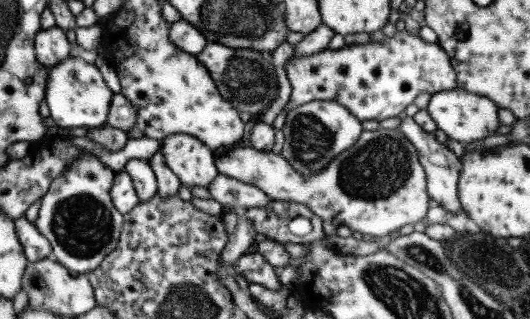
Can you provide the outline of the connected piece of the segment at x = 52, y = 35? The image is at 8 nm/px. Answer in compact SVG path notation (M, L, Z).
M56 25L48 29L39 29L34 35L33 42L36 61L47 69L66 59L71 49L64 30Z

